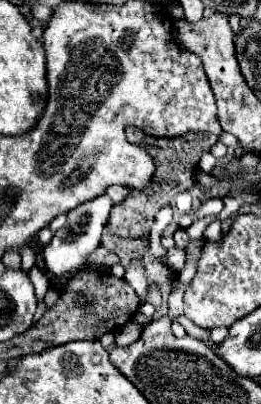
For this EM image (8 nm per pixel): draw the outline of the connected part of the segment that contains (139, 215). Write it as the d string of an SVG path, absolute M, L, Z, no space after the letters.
M128 127L126 139L134 145L142 145L152 155L152 159L156 163L156 171L154 171L154 179L150 181L150 187L144 187L142 191L134 191L132 187L128 187L128 191L130 191L128 197L122 203L116 203L110 211L108 229L110 229L110 233L120 235L120 237L146 237L146 235L150 235L156 213L164 205L172 203L172 199L178 193L188 189L188 185L192 183L192 169L198 165L200 155L216 143L216 135L210 135L206 131L196 131L196 133L188 131L186 135L158 139L136 127Z

